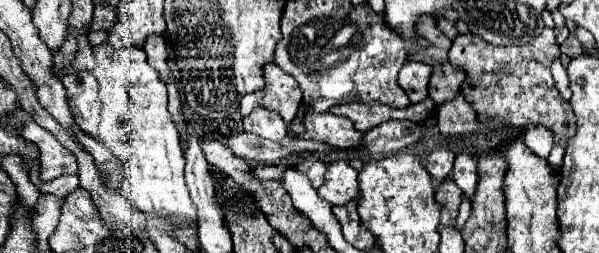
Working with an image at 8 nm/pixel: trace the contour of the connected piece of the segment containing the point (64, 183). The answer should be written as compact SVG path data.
M35 169L31 173L31 181L41 193L50 193L59 198L65 198L69 193L79 187L79 178L77 175L61 175L57 179L44 183L39 176L39 171Z

